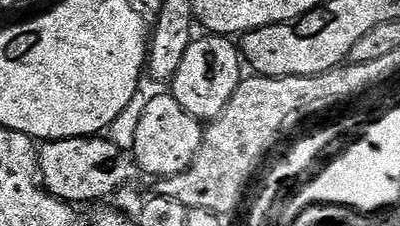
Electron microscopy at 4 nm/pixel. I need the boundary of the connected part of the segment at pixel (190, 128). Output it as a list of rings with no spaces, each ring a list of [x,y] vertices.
[[[170,93],[155,95],[143,107],[139,120],[135,123],[135,147],[133,154],[135,164],[144,176],[166,177],[175,175],[187,168],[197,155],[197,149],[201,149],[204,124],[194,119]]]

